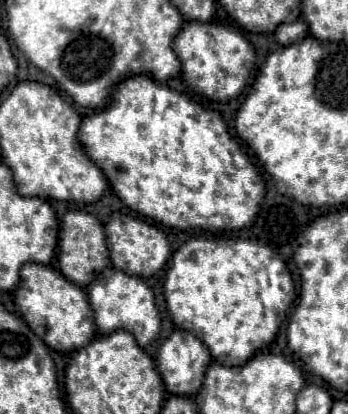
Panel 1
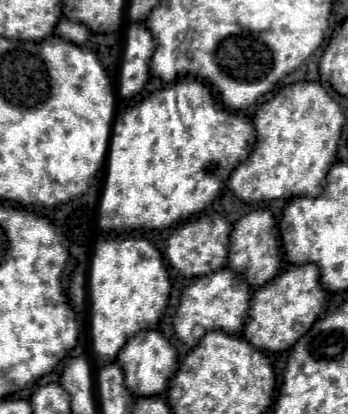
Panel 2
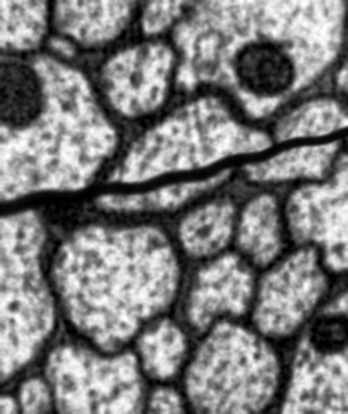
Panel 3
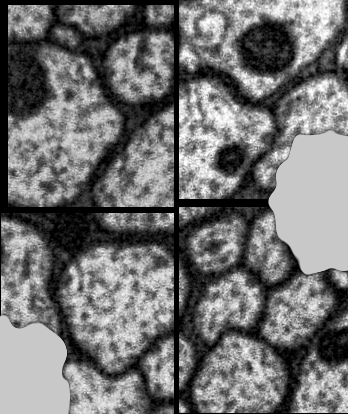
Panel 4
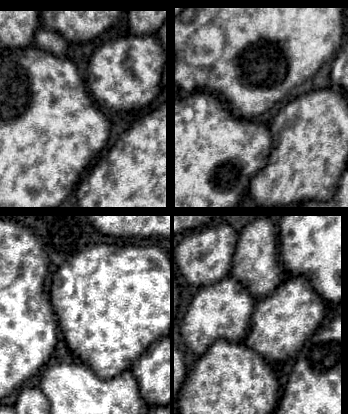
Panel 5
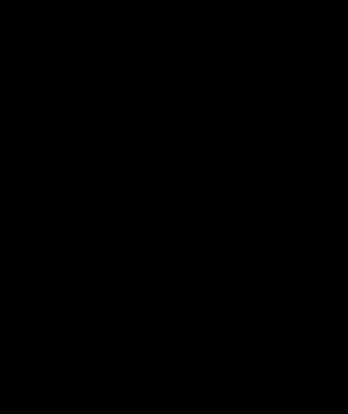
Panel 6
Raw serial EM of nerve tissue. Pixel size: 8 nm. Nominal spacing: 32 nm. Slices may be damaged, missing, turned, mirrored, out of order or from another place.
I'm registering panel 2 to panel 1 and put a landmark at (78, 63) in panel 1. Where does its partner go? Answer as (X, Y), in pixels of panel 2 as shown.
(253, 63)

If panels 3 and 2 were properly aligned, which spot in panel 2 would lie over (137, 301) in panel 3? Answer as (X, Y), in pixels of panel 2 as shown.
(123, 314)

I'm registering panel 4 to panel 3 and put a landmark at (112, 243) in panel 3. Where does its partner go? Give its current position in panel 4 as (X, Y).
(116, 261)

